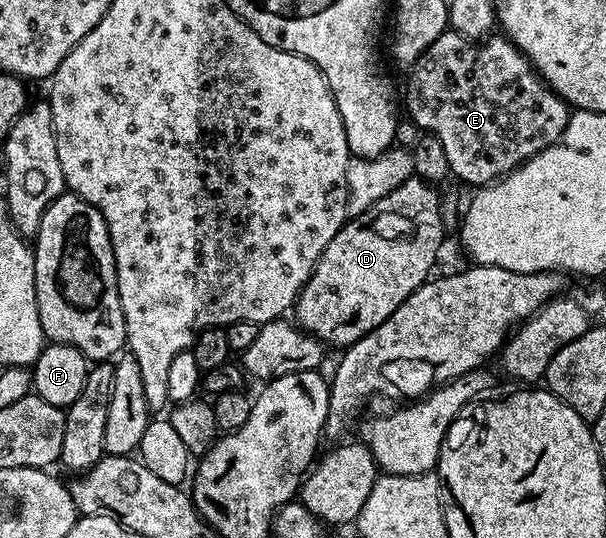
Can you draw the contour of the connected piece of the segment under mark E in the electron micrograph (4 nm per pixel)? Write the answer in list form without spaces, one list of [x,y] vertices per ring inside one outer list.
[[[448,29],[432,41],[409,68],[410,80],[404,91],[404,111],[419,128],[419,132],[435,135],[444,145],[451,176],[477,189],[497,183],[536,153],[548,149],[564,133],[572,108],[538,76],[526,54],[501,33],[491,34],[481,41],[471,41]]]

